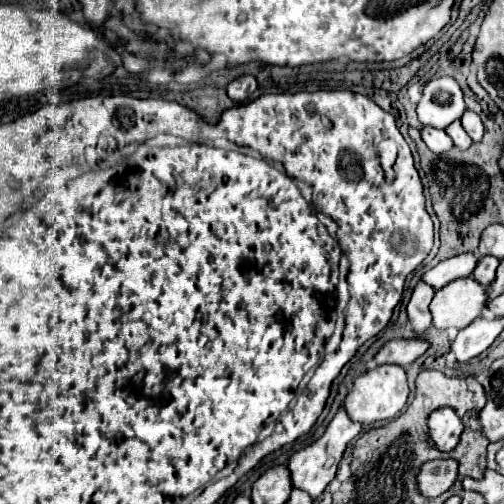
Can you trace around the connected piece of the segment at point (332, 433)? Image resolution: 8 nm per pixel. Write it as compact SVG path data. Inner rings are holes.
M340 409L340 411L334 415L334 419L330 421L326 433L324 433L318 441L314 441L312 445L300 449L298 453L294 453L294 455L290 457L290 461L288 461L288 471L290 471L292 487L306 491L312 499L318 499L318 497L324 493L324 489L328 487L328 483L336 477L338 463L340 463L340 459L342 459L348 443L350 443L354 437L358 437L360 431L362 431L362 425L350 421L348 415L344 413L344 409Z

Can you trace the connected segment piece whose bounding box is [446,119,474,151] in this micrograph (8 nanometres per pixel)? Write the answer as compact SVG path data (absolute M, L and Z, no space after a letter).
M458 119L446 127L446 133L448 133L448 137L452 139L454 147L458 147L460 151L466 151L466 149L474 143L474 141L468 137L468 133L462 129L462 125L460 125Z

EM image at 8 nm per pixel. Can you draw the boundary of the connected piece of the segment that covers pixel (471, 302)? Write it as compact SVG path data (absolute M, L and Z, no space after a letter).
M472 277L448 283L434 295L430 303L432 321L436 329L448 327L464 329L466 325L470 325L472 319L476 319L482 313L484 307L486 307L486 291Z

